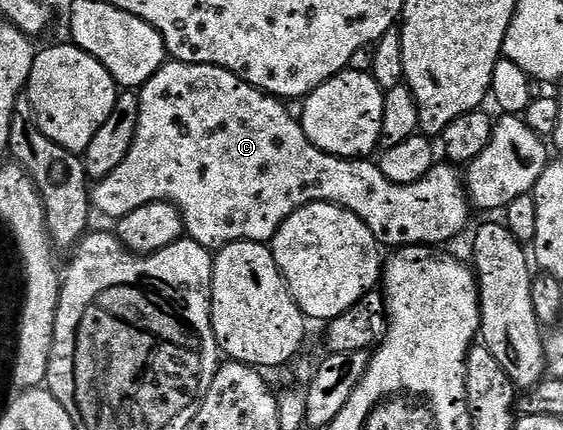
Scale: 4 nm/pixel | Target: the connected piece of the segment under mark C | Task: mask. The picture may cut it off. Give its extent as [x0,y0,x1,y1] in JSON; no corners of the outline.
[90,61,470,249]

